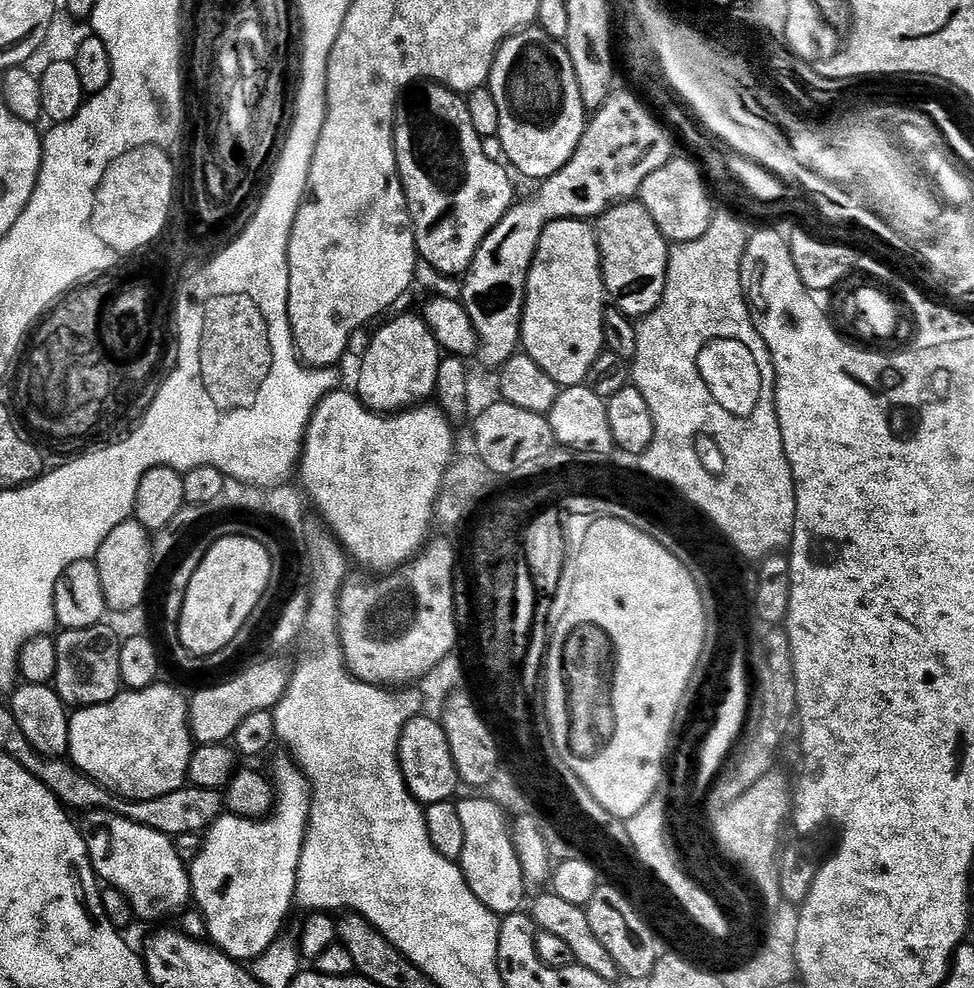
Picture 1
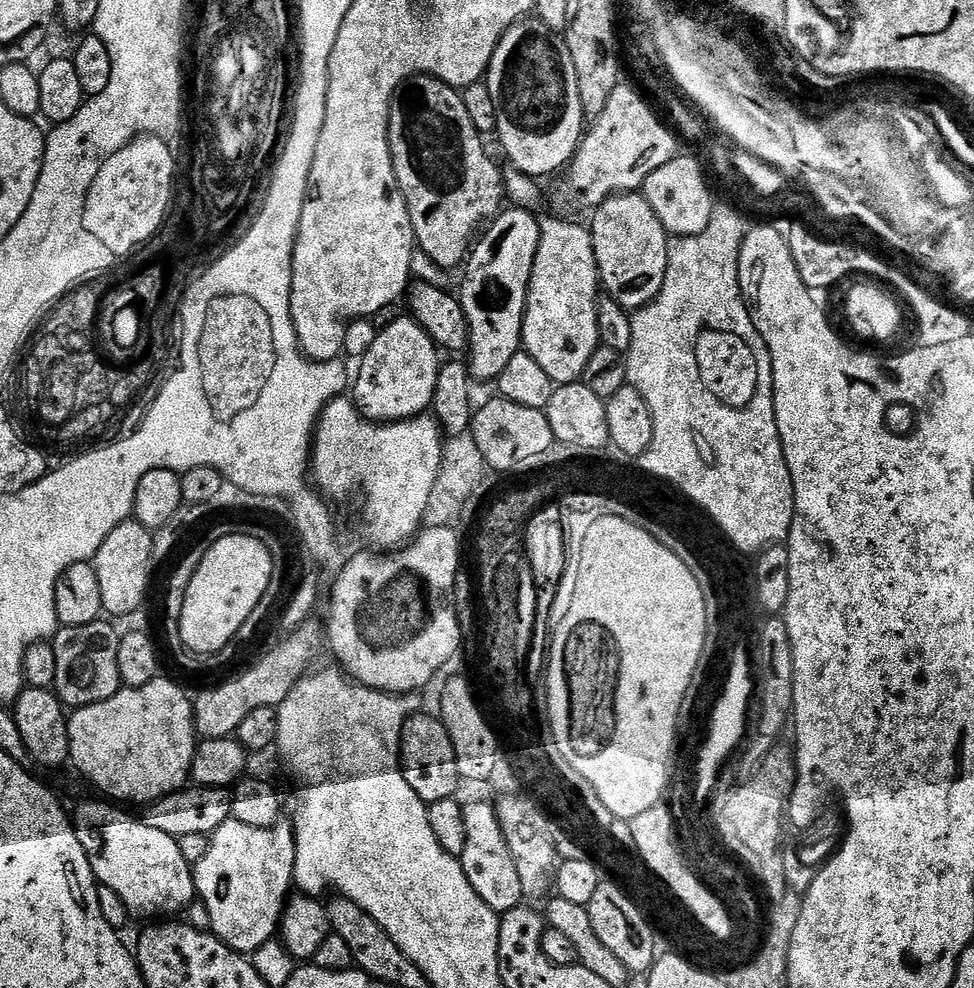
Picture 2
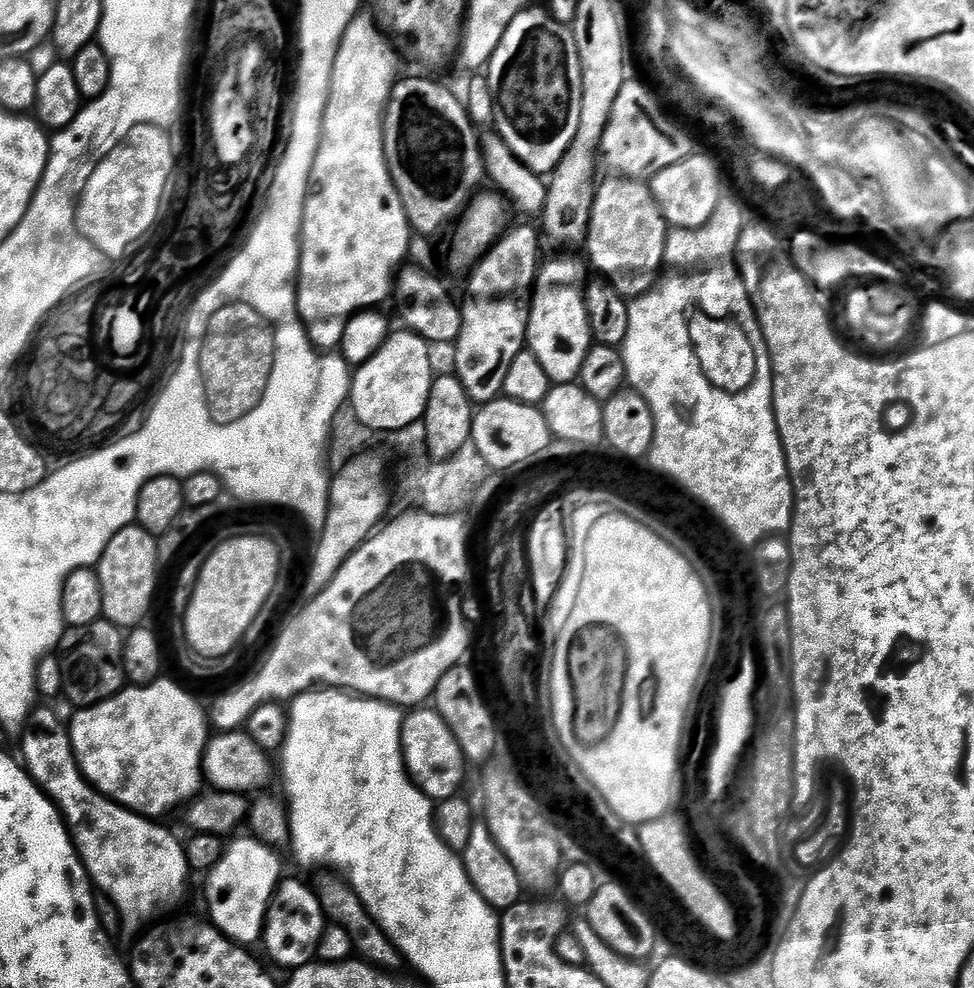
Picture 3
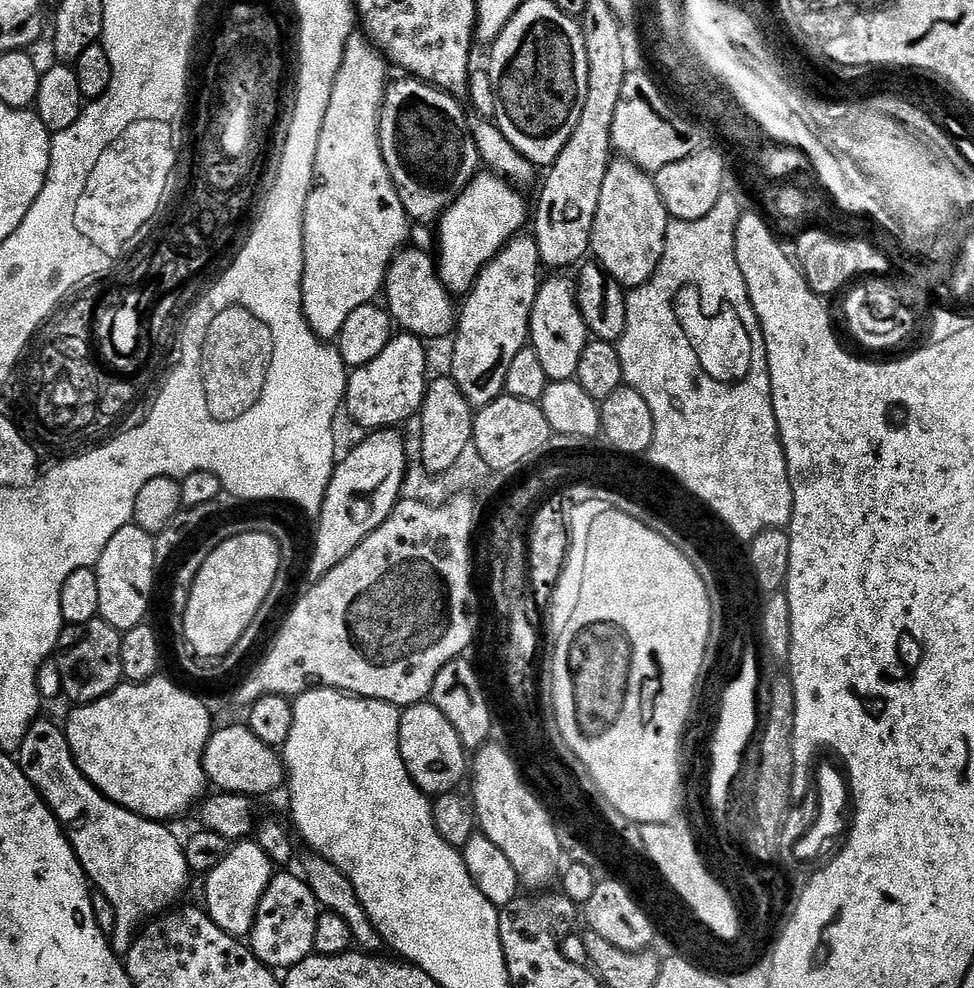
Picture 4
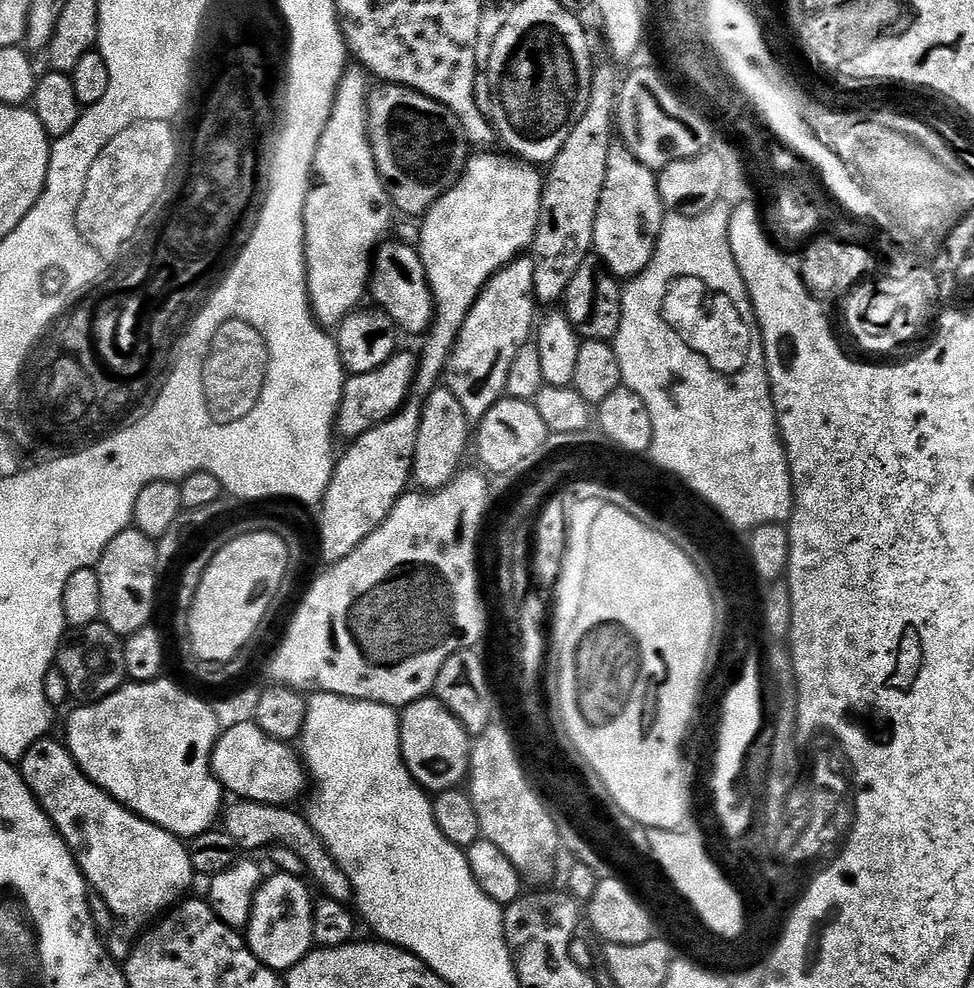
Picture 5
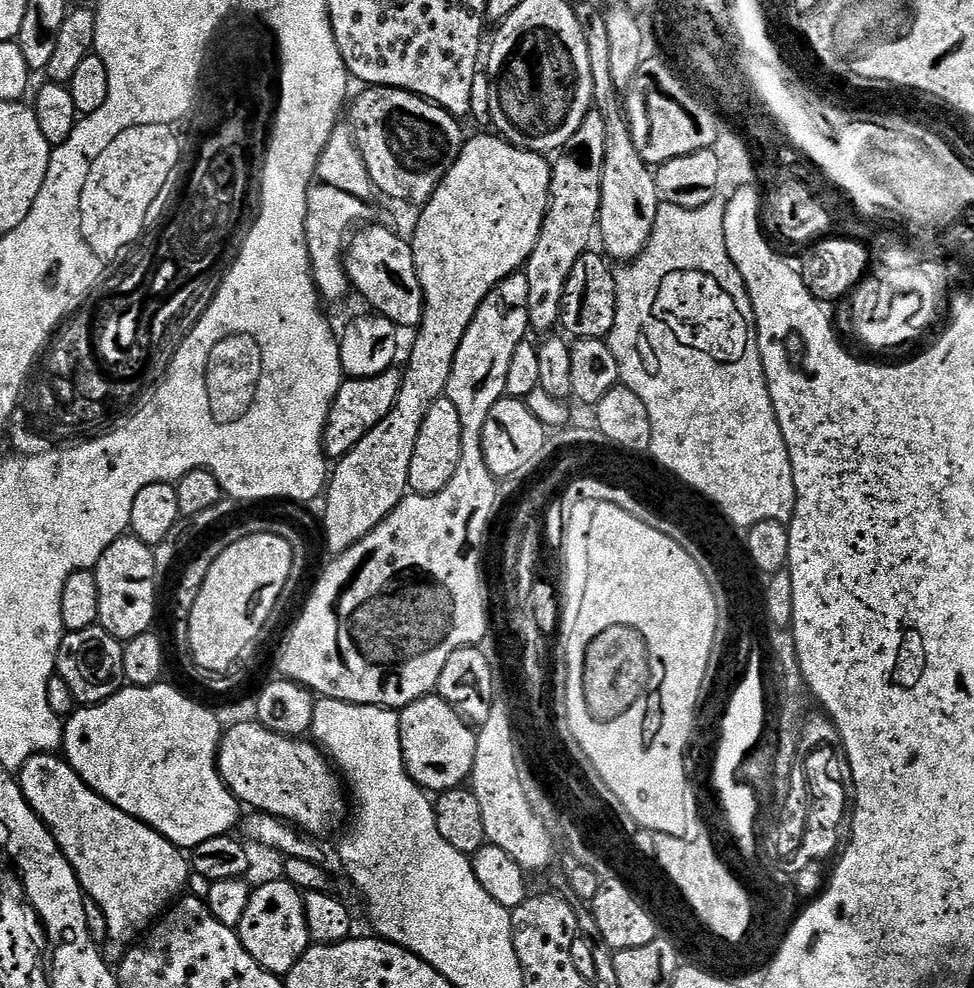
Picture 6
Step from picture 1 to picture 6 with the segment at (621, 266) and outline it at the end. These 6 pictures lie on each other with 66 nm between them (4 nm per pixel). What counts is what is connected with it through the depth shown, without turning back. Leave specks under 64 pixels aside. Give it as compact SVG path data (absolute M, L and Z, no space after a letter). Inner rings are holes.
M623 103L616 105L612 116L602 116L606 125L606 158L604 159L601 178L601 204L598 221L598 232L602 234L603 251L616 262L630 262L640 255L650 234L653 232L654 218L660 205L660 195L656 186L653 171L640 157L631 137L630 124L624 111Z

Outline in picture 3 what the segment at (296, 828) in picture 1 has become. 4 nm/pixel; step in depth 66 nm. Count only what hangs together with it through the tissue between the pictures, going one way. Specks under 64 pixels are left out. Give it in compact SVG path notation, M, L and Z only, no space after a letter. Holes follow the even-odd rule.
M255 838L236 840L223 849L221 858L207 873L208 897L211 923L221 934L241 946L252 946L264 935L268 907L272 896L282 881L280 874L281 853Z

